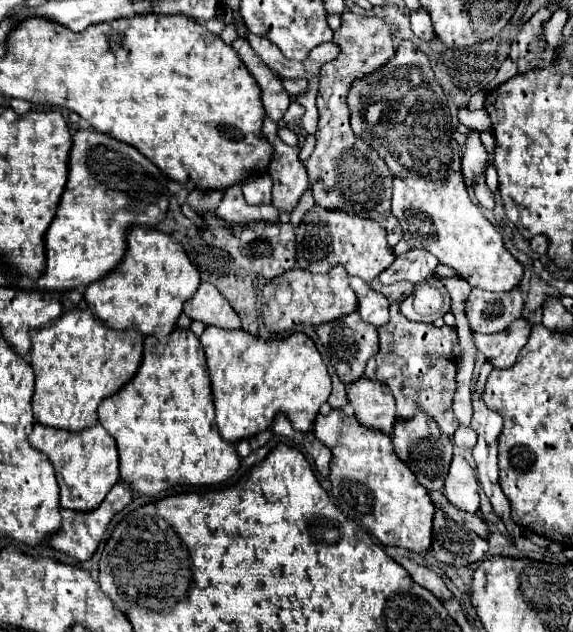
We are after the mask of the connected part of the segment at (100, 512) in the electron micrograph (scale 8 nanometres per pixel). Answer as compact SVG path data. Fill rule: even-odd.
M117 481L117 483L111 487L111 491L107 493L107 497L103 499L103 503L101 503L99 507L91 509L91 511L73 511L73 509L63 509L63 507L61 507L61 517L63 517L61 529L59 529L57 533L53 533L47 543L49 543L51 547L59 549L59 551L65 551L65 553L73 555L73 557L79 559L79 561L89 559L89 557L95 553L99 541L103 539L103 533L105 533L109 521L113 519L113 515L119 513L127 503L131 503L131 499L133 499L133 497L131 497L131 493L127 493L127 485L123 485L123 481Z

